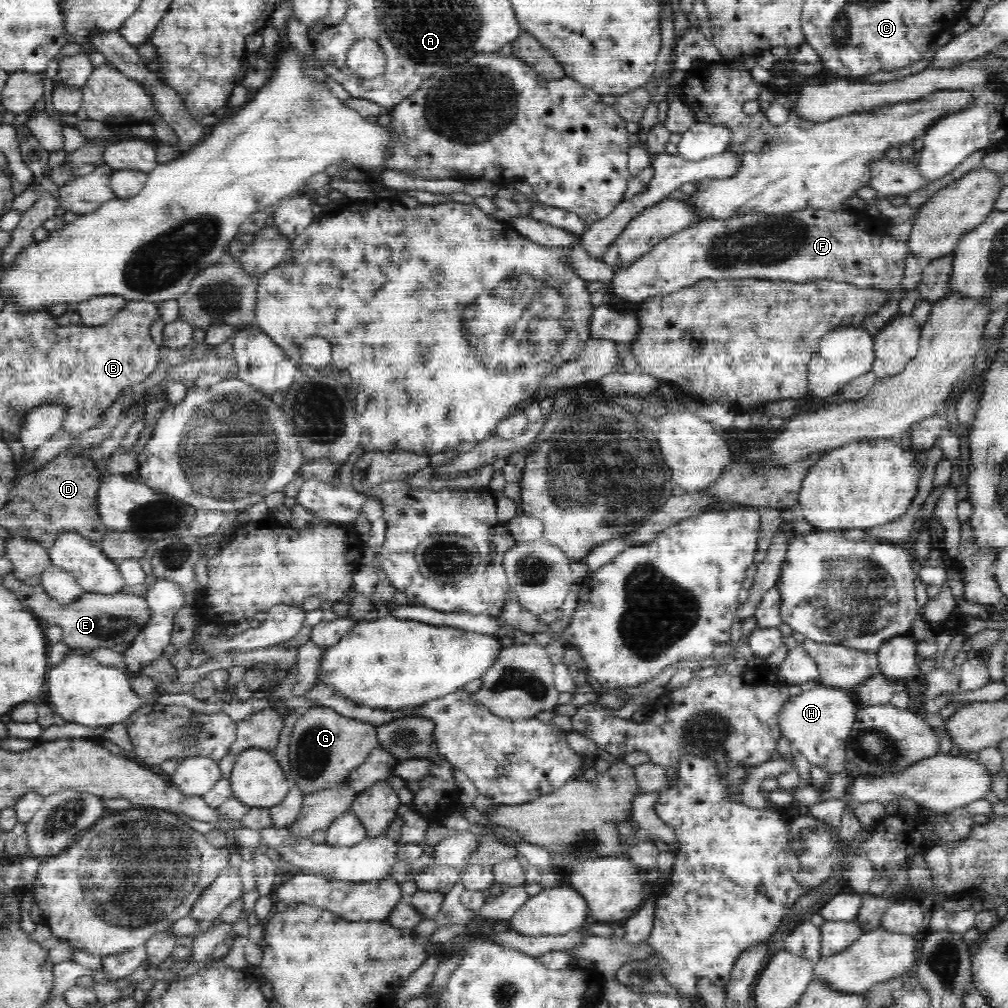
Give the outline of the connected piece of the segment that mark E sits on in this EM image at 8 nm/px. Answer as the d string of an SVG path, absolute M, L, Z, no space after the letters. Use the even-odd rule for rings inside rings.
M12 573L1 576L3 588L10 590L18 602L32 614L36 614L45 626L56 624L63 630L63 641L70 649L118 648L132 642L150 618L147 600L138 595L114 593L82 593L72 604L59 604L42 589L42 586L24 585L21 578Z

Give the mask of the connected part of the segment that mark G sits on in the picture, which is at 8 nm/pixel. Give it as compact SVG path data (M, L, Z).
M312 707L302 711L291 733L289 741L289 779L297 786L304 796L316 790L326 790L327 787L336 786L350 778L350 772L356 770L369 756L373 748L378 745L377 730L373 724L360 720L346 718L338 711L326 707Z

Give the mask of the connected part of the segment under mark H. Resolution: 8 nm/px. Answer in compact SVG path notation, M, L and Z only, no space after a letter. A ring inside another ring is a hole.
M817 684L783 704L778 714L779 732L790 742L793 751L800 752L812 765L828 770L832 777L838 776L850 765L845 742L857 721L858 708L857 699L848 696L844 690Z

